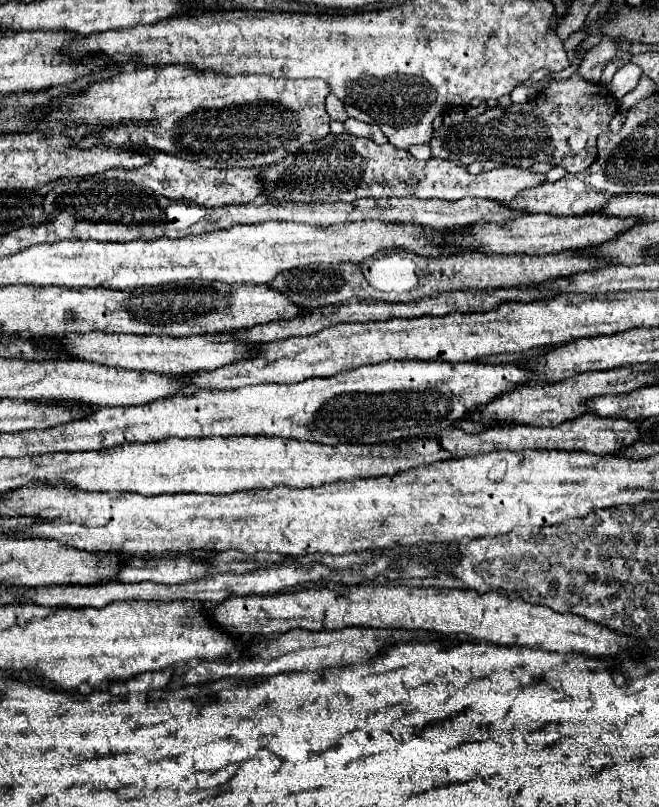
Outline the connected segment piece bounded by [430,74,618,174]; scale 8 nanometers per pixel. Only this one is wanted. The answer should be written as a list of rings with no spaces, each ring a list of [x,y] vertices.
[[[572,74],[568,80],[550,80],[550,84],[530,102],[510,104],[508,108],[492,106],[484,114],[476,118],[466,118],[462,124],[446,126],[442,124],[440,130],[432,132],[430,148],[432,156],[440,160],[450,160],[456,164],[472,164],[484,160],[496,160],[516,168],[530,168],[540,160],[546,160],[554,166],[562,166],[566,172],[584,172],[596,160],[596,140],[602,132],[608,132],[608,124],[618,110],[618,100],[610,96],[606,86],[590,84],[580,74]]]

